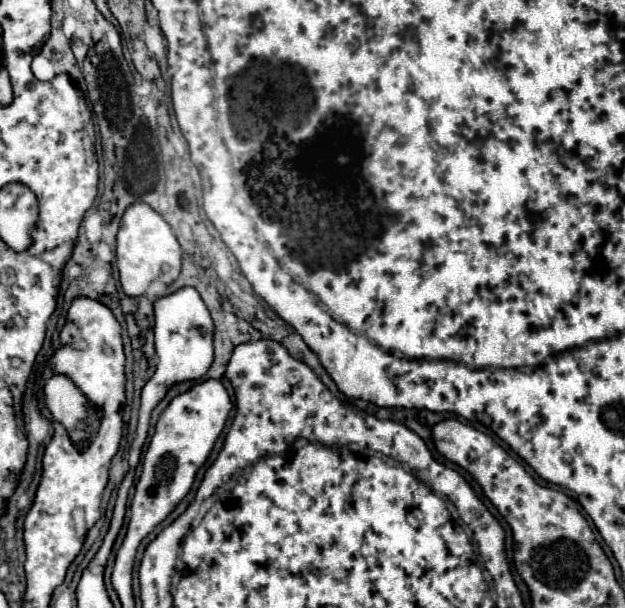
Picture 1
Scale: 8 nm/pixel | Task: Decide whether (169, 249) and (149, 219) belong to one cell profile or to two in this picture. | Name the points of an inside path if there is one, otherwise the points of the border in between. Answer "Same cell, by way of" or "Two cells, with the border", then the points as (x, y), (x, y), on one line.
Same cell, by way of (162, 234)

